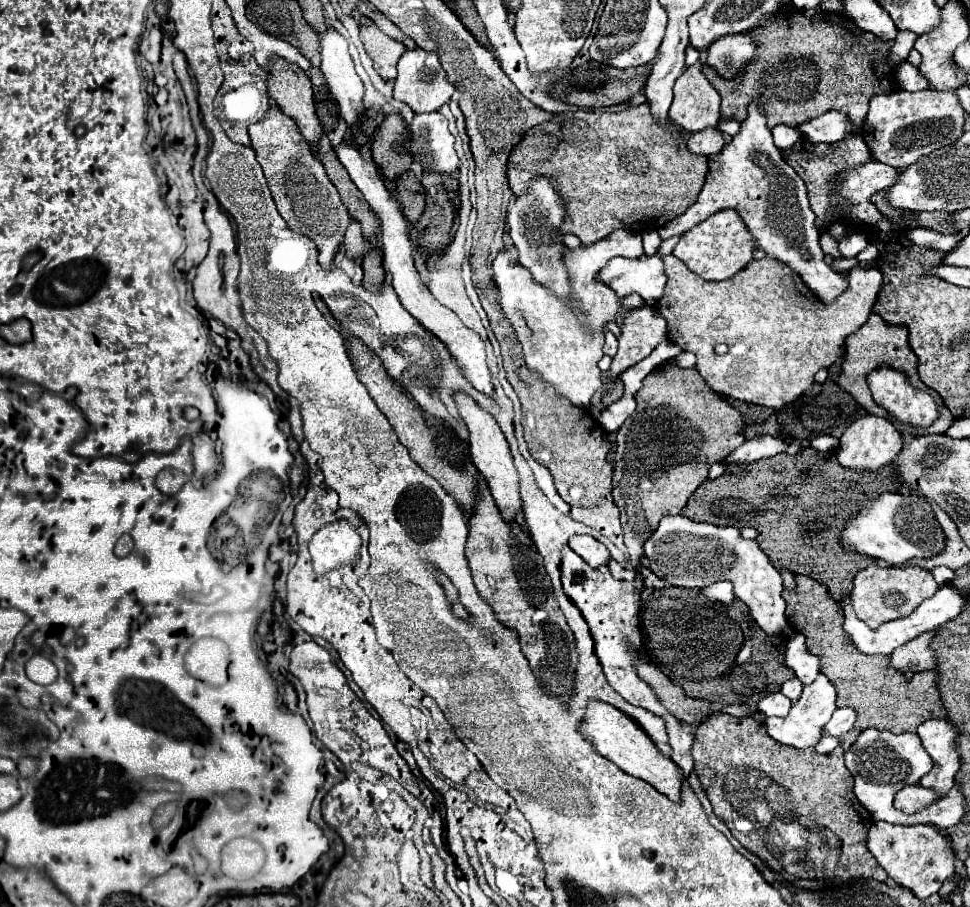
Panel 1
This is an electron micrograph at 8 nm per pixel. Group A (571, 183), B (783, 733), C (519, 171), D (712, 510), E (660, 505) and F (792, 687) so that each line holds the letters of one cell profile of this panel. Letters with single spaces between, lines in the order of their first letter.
A C
B
D
E
F

